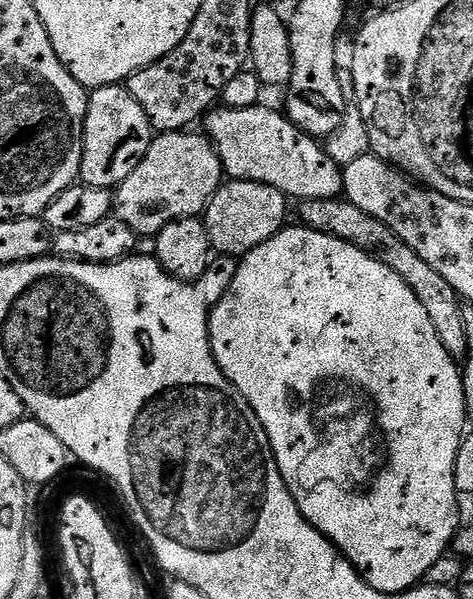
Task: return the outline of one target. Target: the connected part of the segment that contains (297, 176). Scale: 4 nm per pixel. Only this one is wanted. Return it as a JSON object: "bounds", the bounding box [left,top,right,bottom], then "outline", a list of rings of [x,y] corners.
{"bounds":[203,105,344,202],"outline":[[[266,105],[241,109],[216,107],[203,118],[203,132],[216,149],[225,174],[237,181],[269,185],[285,198],[296,197],[297,202],[340,197],[344,191],[344,175],[341,166],[330,159],[325,146],[303,133],[283,112],[275,113]]]}

